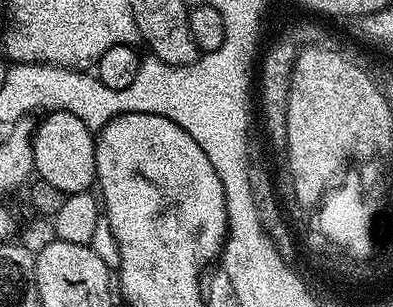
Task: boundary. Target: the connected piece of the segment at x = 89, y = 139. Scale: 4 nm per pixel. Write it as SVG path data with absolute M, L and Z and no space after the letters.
M50 111L43 116L45 119L35 124L32 136L32 165L35 174L41 180L54 185L55 189L64 191L65 195L76 195L87 192L97 182L96 178L96 140L93 132L74 116L64 111Z

